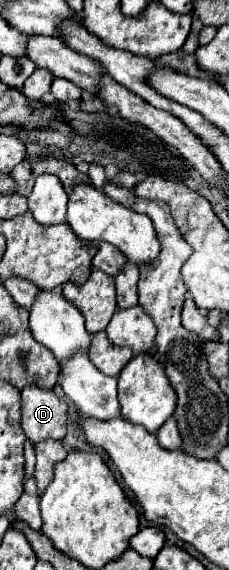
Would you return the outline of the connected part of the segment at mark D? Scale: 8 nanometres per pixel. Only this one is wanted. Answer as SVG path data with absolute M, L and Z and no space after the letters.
M28 385L22 395L22 429L34 443L46 439L64 439L66 435L66 403L54 391Z

